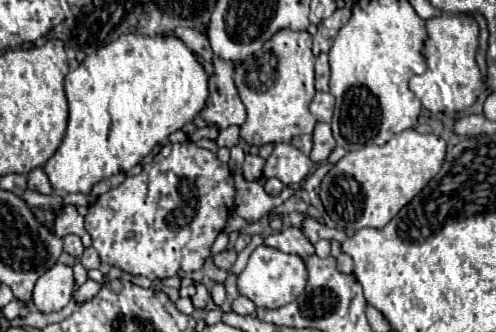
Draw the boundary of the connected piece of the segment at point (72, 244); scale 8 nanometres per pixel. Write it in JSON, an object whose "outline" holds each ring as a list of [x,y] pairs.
{"outline":[[[67,235],[63,241],[65,241],[63,251],[69,253],[69,255],[73,255],[73,257],[79,257],[83,253],[83,249],[85,249],[83,243],[81,243],[81,239],[77,235]]]}

